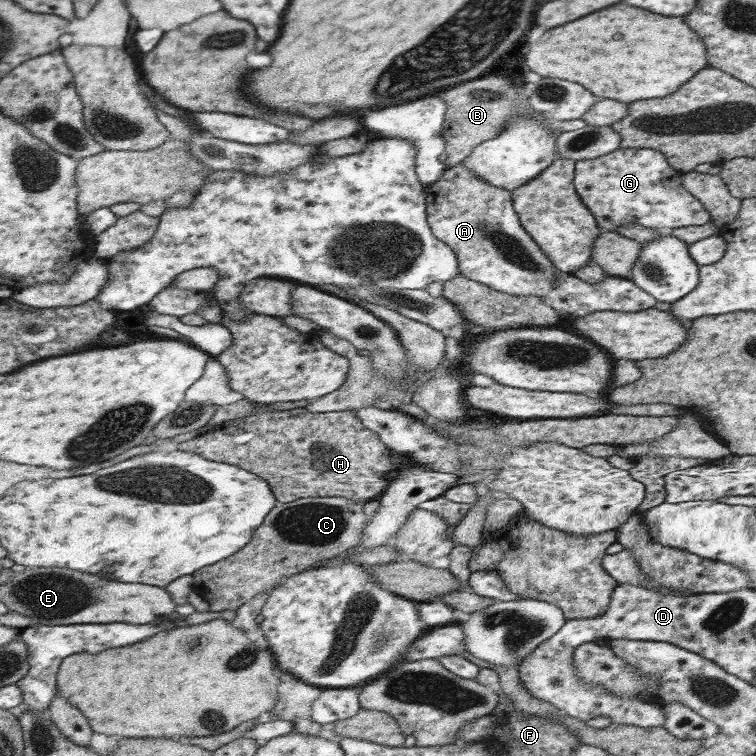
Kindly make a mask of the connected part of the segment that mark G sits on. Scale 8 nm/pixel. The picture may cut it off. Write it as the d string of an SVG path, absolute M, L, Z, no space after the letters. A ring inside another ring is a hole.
M619 148L595 158L574 161L574 189L578 197L594 215L595 222L607 231L623 225L641 225L645 228L665 231L682 226L699 226L710 222L705 207L682 186L682 172L671 168L665 155L654 148Z

